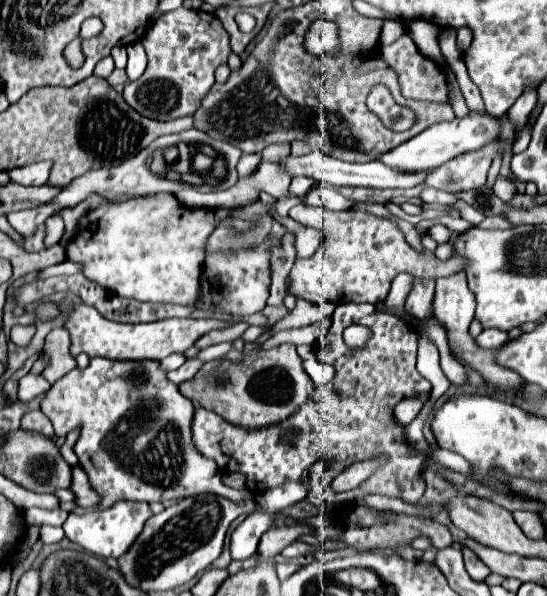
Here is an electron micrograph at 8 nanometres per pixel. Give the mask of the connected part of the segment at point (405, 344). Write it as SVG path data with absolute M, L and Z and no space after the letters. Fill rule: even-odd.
M338 304L332 316L332 328L322 338L322 350L318 354L322 362L336 368L336 376L330 384L314 390L310 396L311 402L300 408L300 414L294 414L290 420L278 426L246 432L228 424L216 412L198 408L192 424L194 444L204 456L214 458L220 470L236 470L238 464L238 472L242 472L246 478L246 488L254 494L286 482L310 484L310 468L318 460L330 462L330 472L326 476L332 480L348 464L386 452L388 462L376 474L350 492L334 494L336 506L362 506L362 500L370 494L384 494L390 498L400 498L408 504L416 504L426 490L424 466L428 456L408 446L408 440L404 440L406 428L394 422L392 412L394 406L404 398L432 390L430 382L416 370L418 340L420 334L412 324L390 314L380 314L372 304ZM352 324L368 326L374 334L362 350L350 350L344 344L342 332Z

